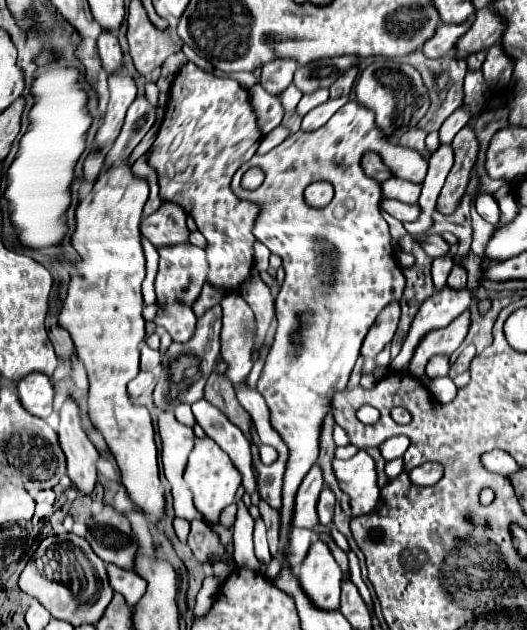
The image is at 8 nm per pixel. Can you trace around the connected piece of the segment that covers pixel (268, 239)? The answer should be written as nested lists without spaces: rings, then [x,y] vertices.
[[[350,101],[350,105],[344,105],[342,109],[338,109],[330,117],[330,121],[326,125],[322,125],[320,129],[310,131],[310,133],[298,131],[298,133],[286,137],[270,153],[254,155],[248,163],[250,163],[250,167],[258,165],[266,173],[262,187],[258,187],[256,191],[242,189],[240,187],[240,179],[242,179],[242,171],[244,171],[242,167],[232,177],[232,185],[230,185],[236,197],[240,197],[244,201],[252,201],[260,207],[260,213],[254,221],[252,233],[274,255],[282,257],[284,271],[286,271],[284,283],[276,297],[276,319],[278,319],[276,337],[274,337],[274,343],[270,347],[270,353],[266,357],[262,375],[258,379],[258,387],[256,387],[270,409],[272,427],[278,431],[278,435],[282,437],[282,441],[288,447],[288,463],[286,463],[286,471],[284,471],[282,507],[280,507],[280,517],[282,517],[280,537],[284,543],[288,541],[288,535],[292,529],[296,491],[298,491],[304,475],[310,471],[312,463],[316,463],[316,459],[318,459],[322,421],[332,407],[334,393],[346,389],[350,371],[360,355],[360,345],[362,345],[368,329],[376,321],[378,313],[388,303],[398,301],[404,291],[404,275],[392,255],[388,223],[384,221],[384,217],[380,213],[380,205],[378,205],[382,199],[380,185],[376,179],[366,177],[360,167],[360,157],[364,151],[377,152],[394,177],[400,177],[400,179],[406,179],[412,183],[422,183],[426,177],[426,171],[428,171],[426,159],[416,149],[388,143],[384,133],[376,127],[372,111],[358,105],[356,101]]]

